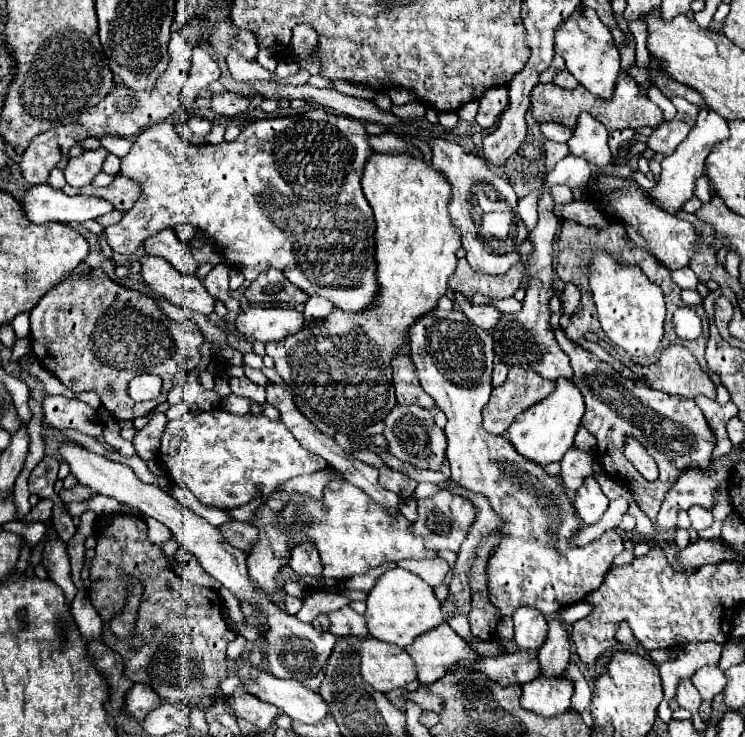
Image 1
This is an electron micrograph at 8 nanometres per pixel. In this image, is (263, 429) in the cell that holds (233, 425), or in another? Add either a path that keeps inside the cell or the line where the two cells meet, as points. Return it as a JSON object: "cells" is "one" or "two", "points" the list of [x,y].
{"cells":"one","points":[[248,426]]}

